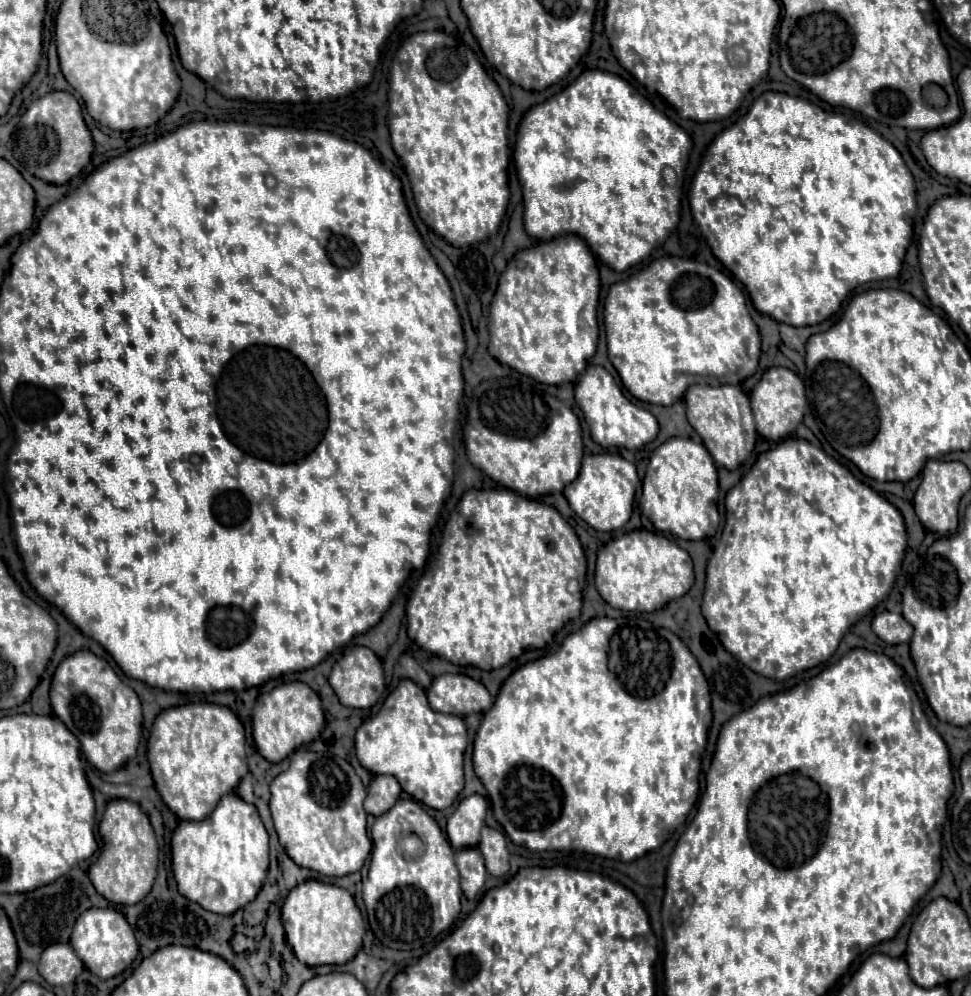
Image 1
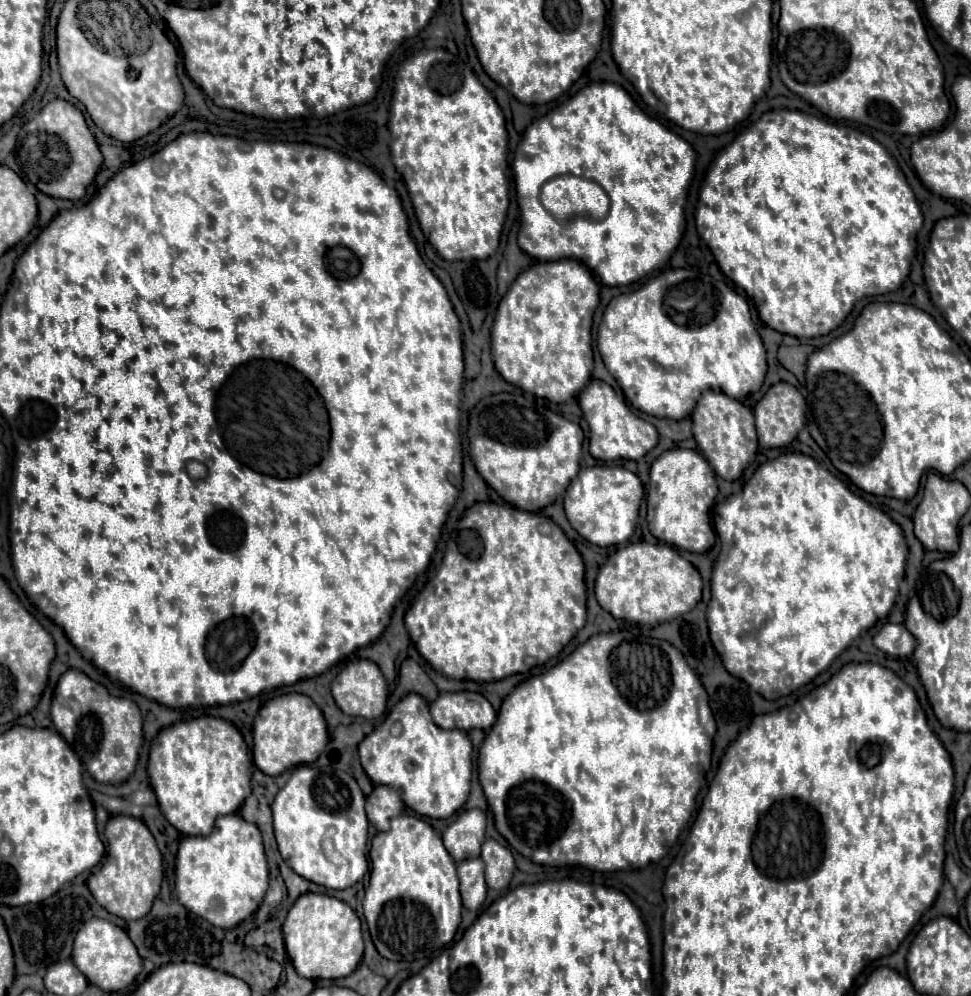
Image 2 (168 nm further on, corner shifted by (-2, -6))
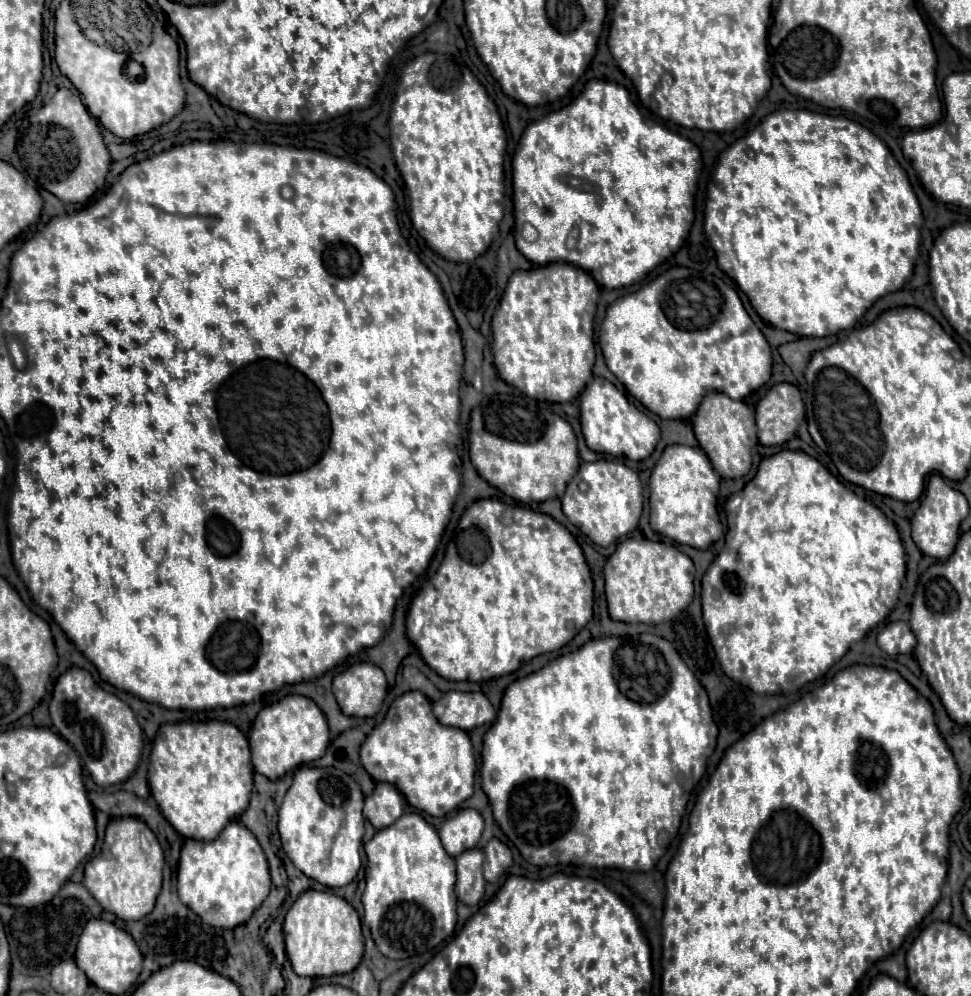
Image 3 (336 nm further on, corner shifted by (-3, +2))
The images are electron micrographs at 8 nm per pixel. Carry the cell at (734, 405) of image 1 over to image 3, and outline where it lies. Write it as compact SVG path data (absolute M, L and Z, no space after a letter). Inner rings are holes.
M722 392L704 396L698 412L692 418L692 428L700 448L706 452L714 470L722 478L742 478L752 464L752 450L757 445L754 409L742 400L730 400Z

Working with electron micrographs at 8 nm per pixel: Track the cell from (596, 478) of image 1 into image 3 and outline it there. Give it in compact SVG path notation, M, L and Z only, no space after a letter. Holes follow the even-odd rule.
M596 460L580 464L578 474L562 496L562 512L594 544L606 548L638 526L642 502L642 482L632 468L618 460Z

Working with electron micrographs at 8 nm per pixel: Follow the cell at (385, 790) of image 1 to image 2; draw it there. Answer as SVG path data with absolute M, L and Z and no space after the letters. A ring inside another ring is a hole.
M375 786L373 792L367 796L365 812L369 822L377 830L389 830L389 820L393 816L399 816L405 812L405 804L399 796L399 792L391 786Z

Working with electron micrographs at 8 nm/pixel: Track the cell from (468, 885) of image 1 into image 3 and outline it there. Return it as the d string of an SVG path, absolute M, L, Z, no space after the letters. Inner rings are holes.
M472 848L470 852L462 852L462 856L456 858L456 896L460 902L474 906L484 896L486 880L482 876L482 864L484 864L484 852L480 848Z

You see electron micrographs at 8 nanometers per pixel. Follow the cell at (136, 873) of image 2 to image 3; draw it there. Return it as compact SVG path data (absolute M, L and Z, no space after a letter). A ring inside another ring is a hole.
M116 818L108 824L102 852L84 866L84 886L98 904L120 920L142 920L152 912L162 888L164 854L154 832L138 818Z

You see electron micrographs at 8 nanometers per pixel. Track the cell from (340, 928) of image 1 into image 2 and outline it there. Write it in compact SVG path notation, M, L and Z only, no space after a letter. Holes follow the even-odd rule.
M307 892L295 900L287 918L283 922L283 936L287 954L297 968L299 976L305 978L321 978L335 980L349 976L363 958L363 938L361 938L361 922L355 910L327 894Z

